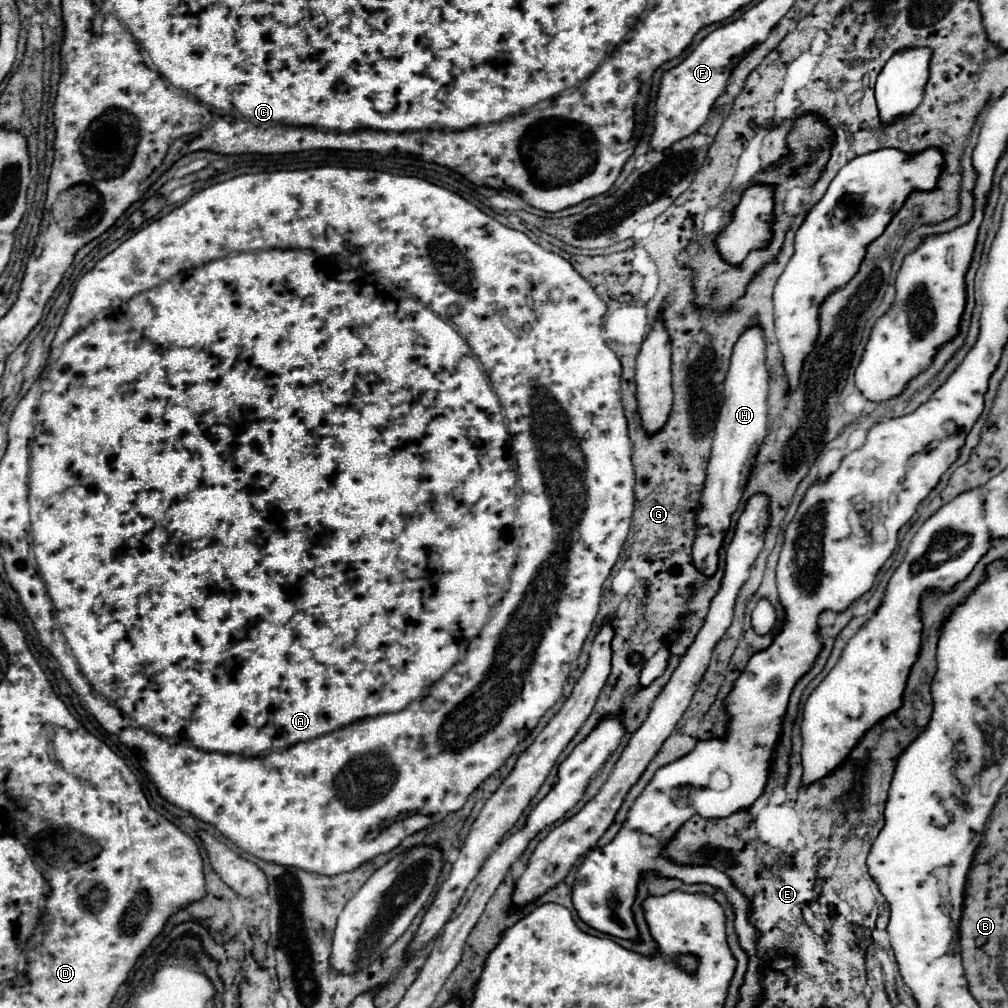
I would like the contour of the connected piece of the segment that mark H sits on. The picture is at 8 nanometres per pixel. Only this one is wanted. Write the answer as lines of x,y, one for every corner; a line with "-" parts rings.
758,326
748,328
734,346
730,370
724,380
724,402
720,418
714,430
712,454
706,468
706,482
700,494
700,506
696,510
696,538
692,544
694,566
706,576
714,576
718,570
720,548
730,528
732,514
738,508
746,480
754,466
760,444
766,436
766,396
768,396
768,370
764,366
764,338

